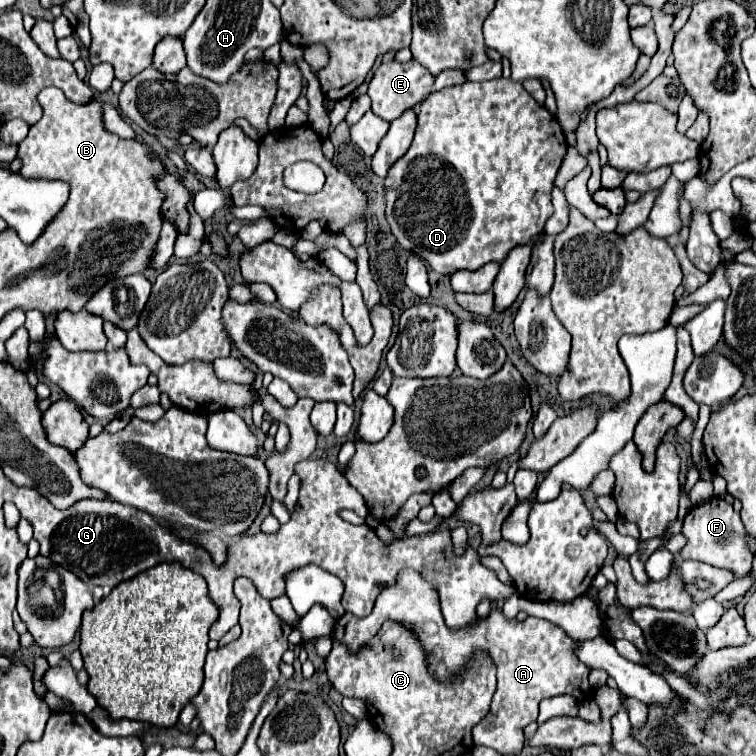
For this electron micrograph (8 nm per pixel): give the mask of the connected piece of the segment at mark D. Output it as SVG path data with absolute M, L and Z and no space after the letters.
M497 78L491 82L477 82L477 84L465 82L461 86L449 86L439 92L433 92L419 106L417 132L415 132L411 148L407 150L407 154L401 160L397 160L397 164L393 164L393 168L389 170L389 174L385 178L387 222L391 226L391 232L405 250L411 250L413 254L423 258L435 272L439 272L443 276L445 274L451 276L457 270L477 270L487 262L503 262L505 256L509 254L509 250L513 250L519 244L529 244L535 236L539 236L543 232L547 218L553 214L551 190L555 184L557 170L565 158L565 152L567 152L567 142L565 142L565 134L563 134L557 118L553 118L553 114L545 106L537 104L535 98L521 86L521 82Z

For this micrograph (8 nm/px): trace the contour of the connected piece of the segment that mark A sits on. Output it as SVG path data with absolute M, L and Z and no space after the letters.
M413 568L401 570L395 584L381 592L373 612L367 618L357 618L345 612L337 620L335 636L347 648L351 648L351 652L357 652L381 630L385 620L397 620L419 634L423 648L429 652L429 670L439 680L451 678L471 658L475 648L485 648L485 652L493 656L497 664L497 690L489 714L473 726L471 734L475 744L495 748L501 754L521 752L525 742L523 728L537 720L539 702L543 698L569 694L581 702L591 694L591 686L587 682L589 668L577 660L577 654L573 652L575 640L565 636L561 628L533 616L529 616L525 622L519 622L517 618L505 618L501 608L493 608L485 618L477 616L477 622L469 624L467 628L463 626L459 632L451 630L443 620L437 590Z

